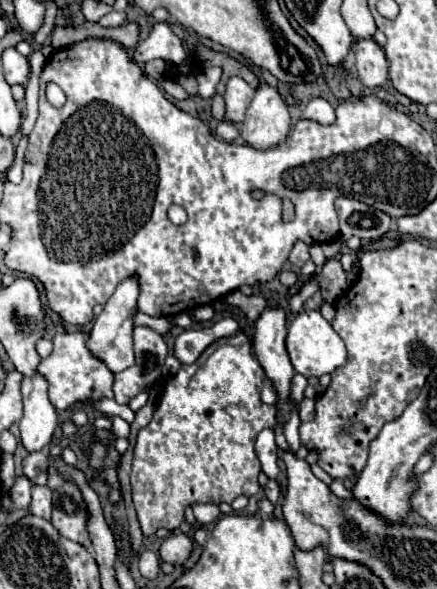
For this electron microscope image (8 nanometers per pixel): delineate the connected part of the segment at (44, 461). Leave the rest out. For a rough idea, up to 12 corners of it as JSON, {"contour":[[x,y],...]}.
{"contour":[[29,453],[23,471],[29,479],[49,469],[47,453]]}

